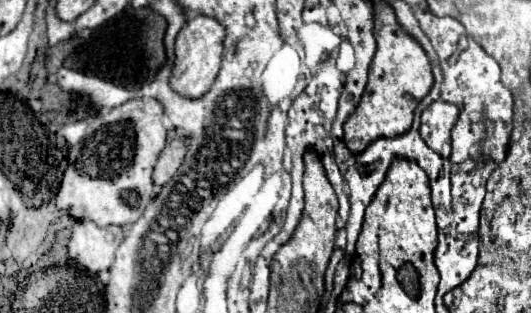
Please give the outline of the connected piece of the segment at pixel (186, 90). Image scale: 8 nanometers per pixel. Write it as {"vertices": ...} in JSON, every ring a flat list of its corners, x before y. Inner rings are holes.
{"vertices":[[191,17,175,39,175,65,169,85,187,99,197,99,207,93,219,73,219,57,223,51,223,27,211,17]]}

